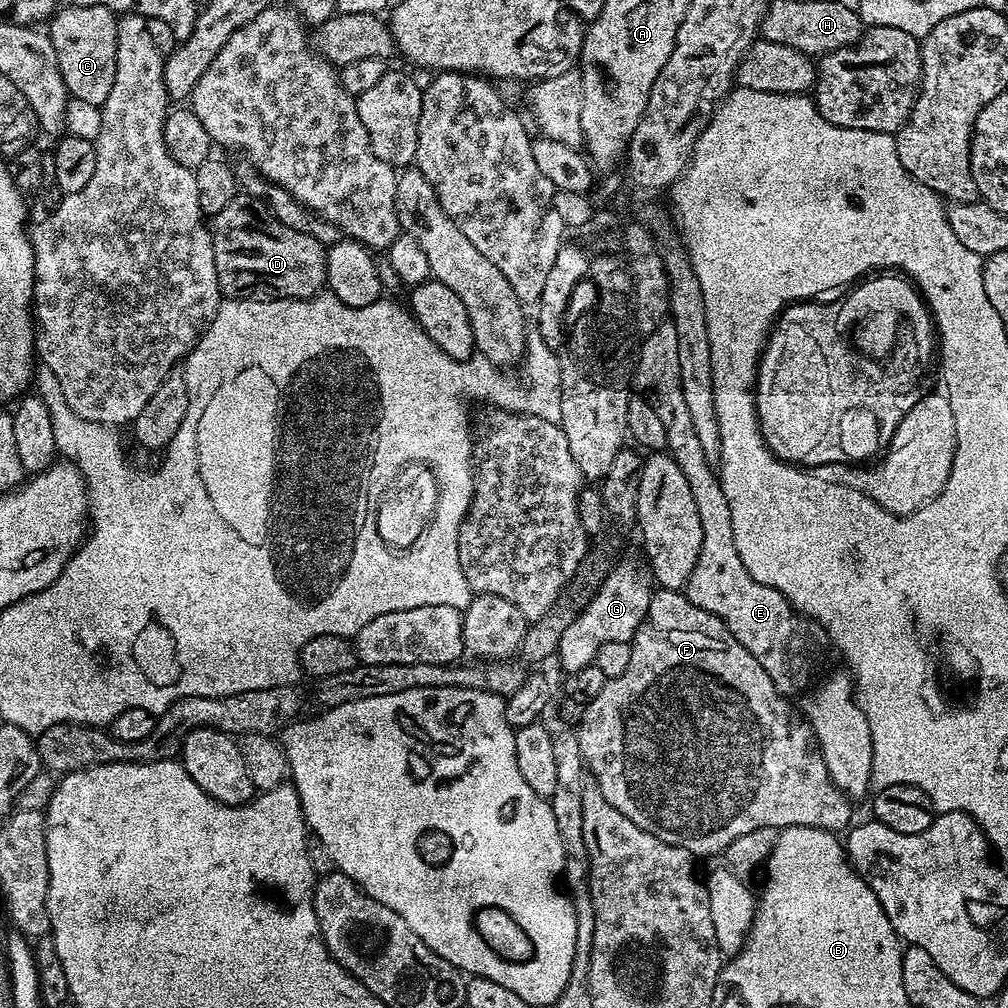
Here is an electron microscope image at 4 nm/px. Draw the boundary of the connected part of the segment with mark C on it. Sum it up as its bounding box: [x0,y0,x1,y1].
[47,3,118,106]

